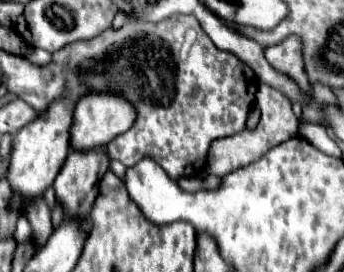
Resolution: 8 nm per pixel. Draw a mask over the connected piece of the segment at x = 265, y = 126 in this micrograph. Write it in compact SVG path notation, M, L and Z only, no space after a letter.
M260 84L256 93L256 103L261 109L261 121L257 123L255 129L243 129L237 135L221 137L221 139L215 139L211 143L207 163L203 169L203 173L207 177L211 177L211 175L223 177L223 175L227 175L239 167L245 167L247 163L265 155L271 147L275 147L275 145L297 135L299 119L292 111L292 102L287 97L267 84Z

